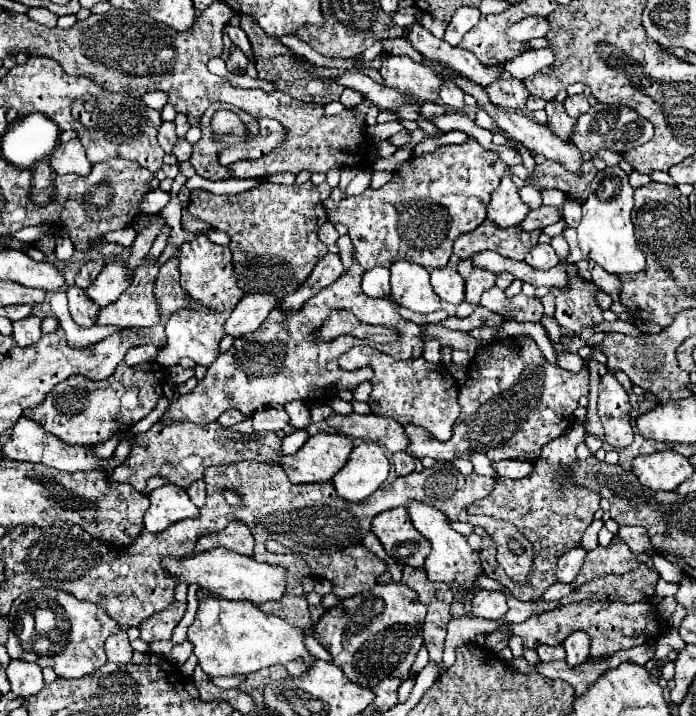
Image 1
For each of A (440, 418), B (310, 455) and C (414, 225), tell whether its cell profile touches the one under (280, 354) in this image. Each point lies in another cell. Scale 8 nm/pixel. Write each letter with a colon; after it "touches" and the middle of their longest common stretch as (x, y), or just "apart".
A: touches (355, 369)
B: apart
C: touches (359, 264)

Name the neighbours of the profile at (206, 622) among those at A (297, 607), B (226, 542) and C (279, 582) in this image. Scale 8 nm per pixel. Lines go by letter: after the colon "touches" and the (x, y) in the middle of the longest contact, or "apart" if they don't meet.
A: touches (279, 616)
B: apart
C: touches (236, 600)

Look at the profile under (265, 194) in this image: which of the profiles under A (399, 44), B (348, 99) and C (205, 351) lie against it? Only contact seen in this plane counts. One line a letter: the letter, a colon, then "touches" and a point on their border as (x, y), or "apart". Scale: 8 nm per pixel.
A: apart
B: apart
C: touches (234, 270)

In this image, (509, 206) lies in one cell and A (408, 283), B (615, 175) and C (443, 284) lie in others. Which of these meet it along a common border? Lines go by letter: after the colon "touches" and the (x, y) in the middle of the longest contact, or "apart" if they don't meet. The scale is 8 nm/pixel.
A: apart
B: apart
C: apart

